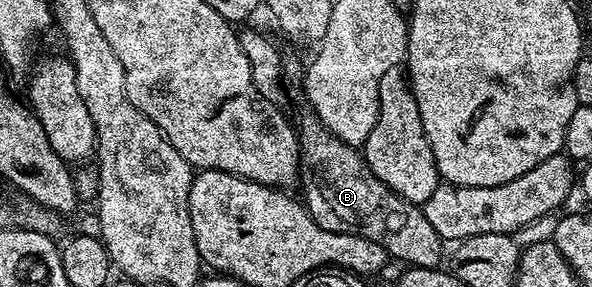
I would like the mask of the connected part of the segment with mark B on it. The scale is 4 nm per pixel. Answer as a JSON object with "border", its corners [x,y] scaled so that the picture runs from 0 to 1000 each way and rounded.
{"border":[[[514,373],[502,408],[497,408],[497,446],[507,484],[507,599],[510,606],[510,645],[514,631],[512,711],[520,746],[544,791],[559,812],[596,812],[600,826],[625,833],[625,847],[639,847],[654,875],[657,899],[684,909],[681,920],[706,937],[733,937],[745,920],[743,864],[747,843],[743,826],[726,791],[726,763],[720,763],[715,725],[686,693],[679,693],[625,582],[615,564],[613,530],[600,505],[578,498],[578,484],[566,477],[537,415],[537,401],[525,376]]]}

